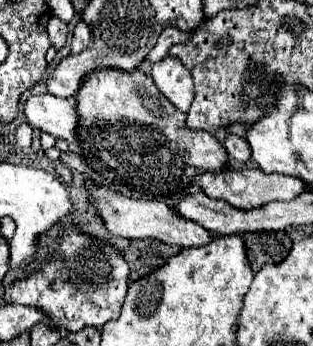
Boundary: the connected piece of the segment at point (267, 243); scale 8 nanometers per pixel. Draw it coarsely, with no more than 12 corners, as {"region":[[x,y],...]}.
{"region":[[246,233],[248,259],[256,273],[280,263],[292,239],[280,233]]}

